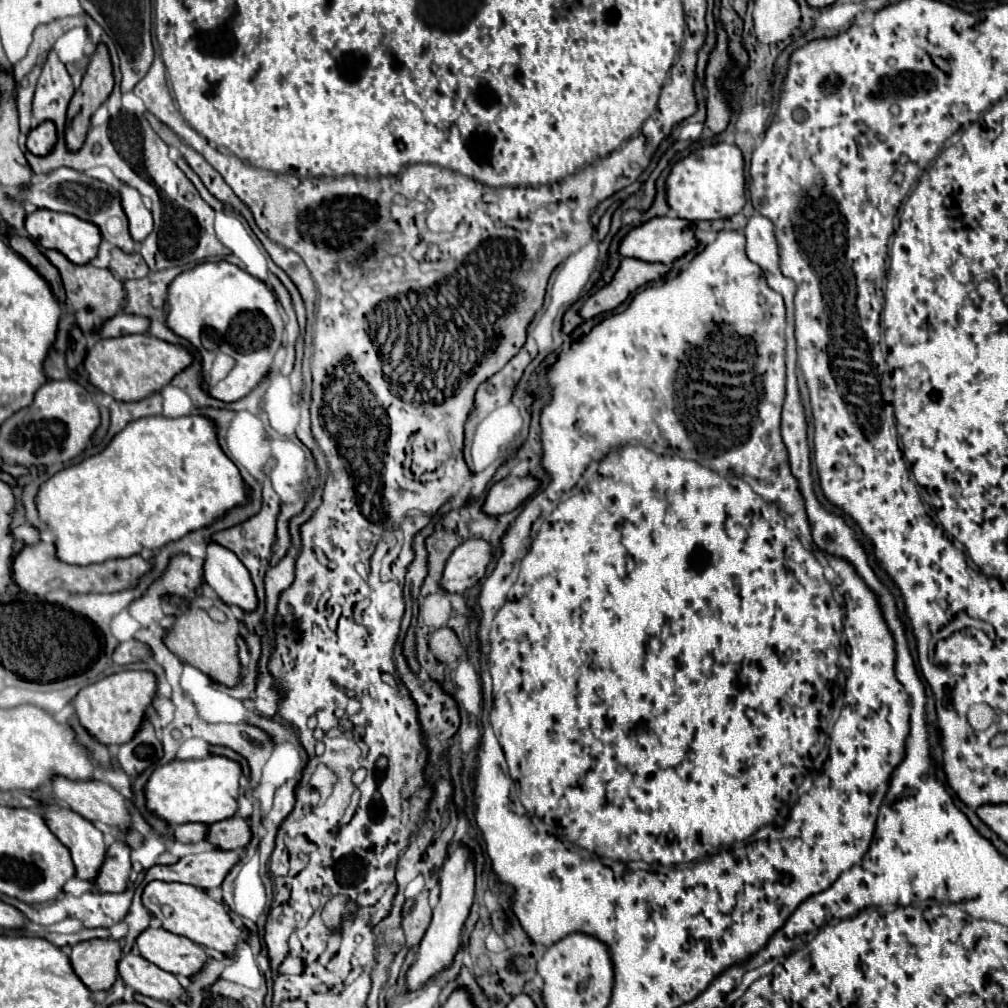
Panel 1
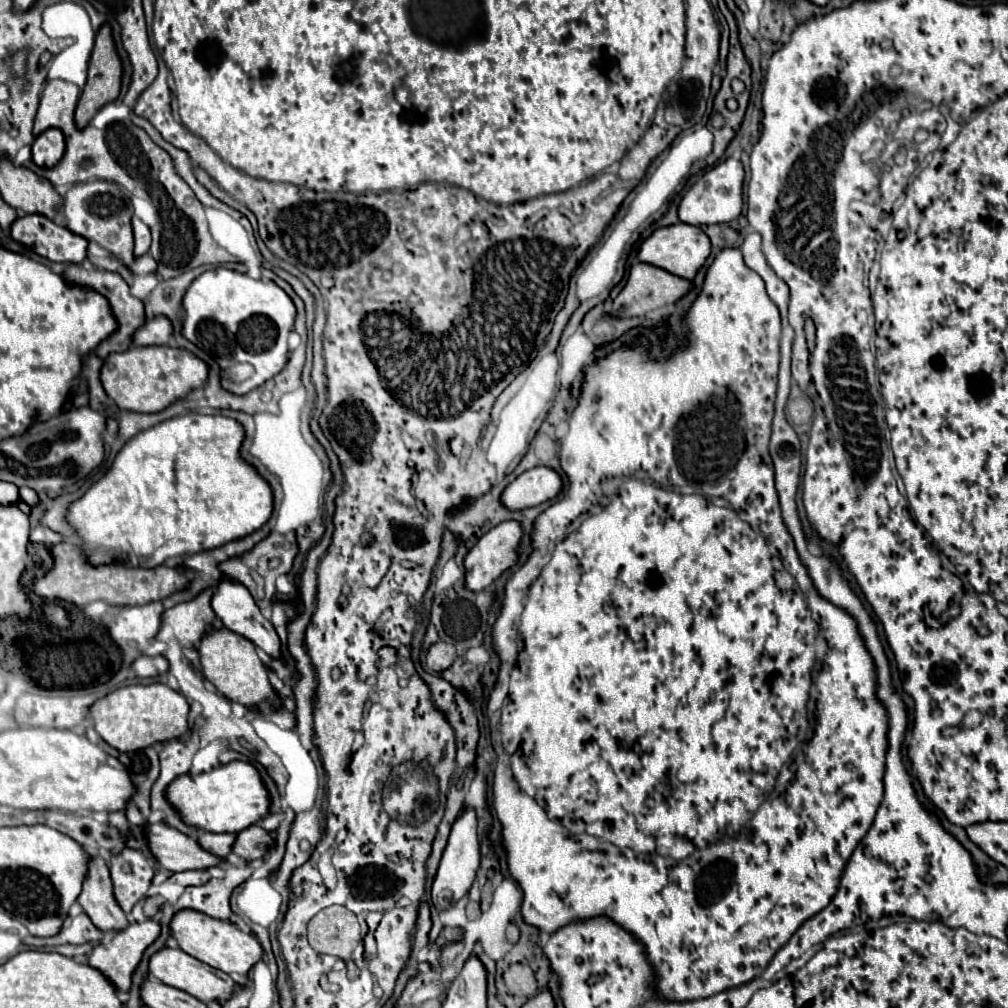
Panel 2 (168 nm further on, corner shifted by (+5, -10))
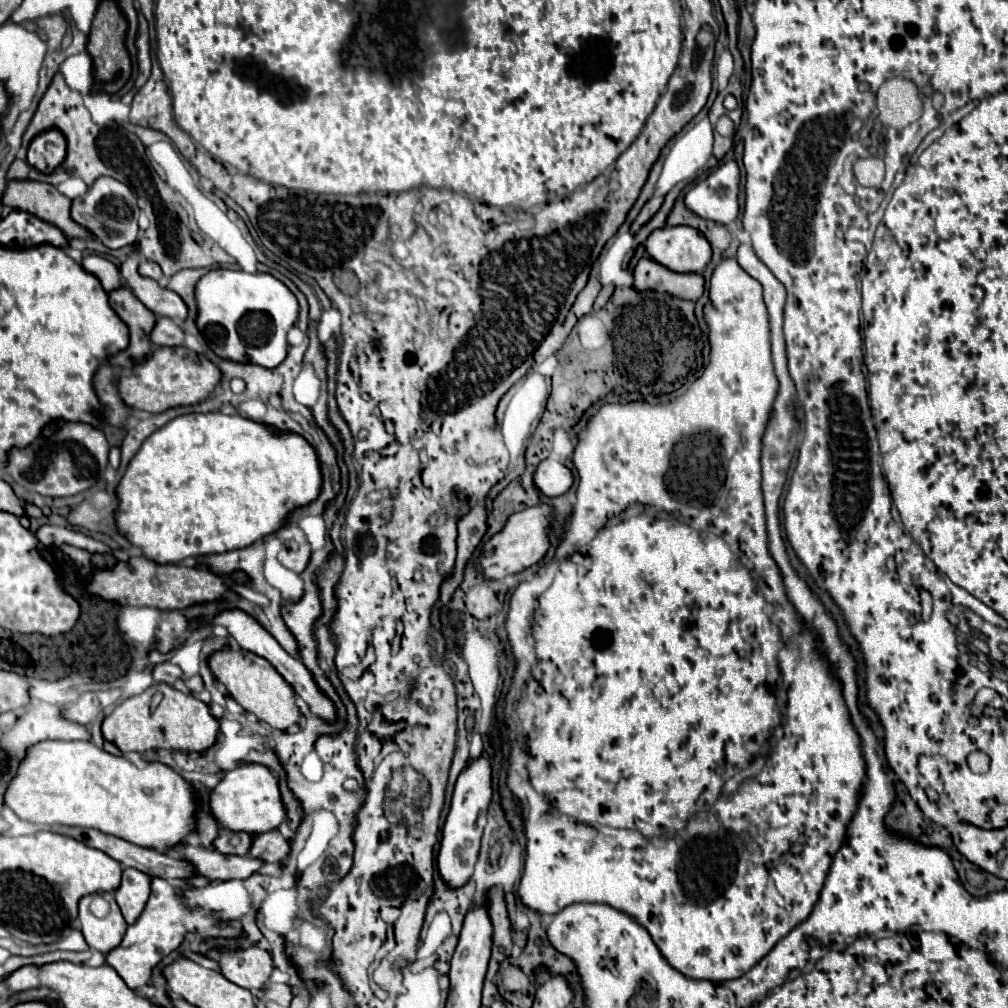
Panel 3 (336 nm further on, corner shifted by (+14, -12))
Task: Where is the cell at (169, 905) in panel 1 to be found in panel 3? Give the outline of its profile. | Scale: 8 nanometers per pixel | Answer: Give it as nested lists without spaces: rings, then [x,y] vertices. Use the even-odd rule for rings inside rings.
[[[249,946],[241,950],[219,948],[217,964],[227,980],[247,990],[261,990],[273,970],[269,952],[257,946]]]

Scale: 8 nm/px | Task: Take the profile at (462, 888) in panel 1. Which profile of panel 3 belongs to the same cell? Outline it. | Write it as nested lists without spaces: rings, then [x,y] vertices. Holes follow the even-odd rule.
[[[477,758],[469,762],[465,772],[457,778],[451,808],[443,826],[443,838],[441,838],[441,848],[437,854],[437,870],[441,880],[449,888],[461,888],[465,882],[469,882],[473,874],[473,866],[477,862],[479,854],[479,842],[481,834],[487,822],[487,806],[491,800],[491,764],[485,758]]]

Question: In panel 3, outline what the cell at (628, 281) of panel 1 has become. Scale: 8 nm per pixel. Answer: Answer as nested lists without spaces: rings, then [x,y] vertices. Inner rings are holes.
[[[641,258],[633,272],[633,288],[637,292],[657,290],[683,300],[697,300],[703,294],[703,276],[701,274],[677,274],[661,268],[655,260]]]

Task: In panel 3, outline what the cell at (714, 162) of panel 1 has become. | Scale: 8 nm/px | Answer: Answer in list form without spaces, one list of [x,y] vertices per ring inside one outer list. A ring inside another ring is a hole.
[[[735,160],[719,164],[705,180],[685,194],[685,206],[693,214],[719,224],[729,224],[739,214],[739,168]]]

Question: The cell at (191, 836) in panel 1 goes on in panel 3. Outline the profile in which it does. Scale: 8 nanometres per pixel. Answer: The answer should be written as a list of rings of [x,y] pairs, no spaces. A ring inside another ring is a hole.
[[[219,830],[219,836],[213,840],[213,846],[221,854],[245,856],[251,846],[251,834],[233,832],[233,830]]]

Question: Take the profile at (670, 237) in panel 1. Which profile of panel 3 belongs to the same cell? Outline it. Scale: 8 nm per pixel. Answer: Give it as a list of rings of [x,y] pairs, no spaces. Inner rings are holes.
[[[665,226],[651,232],[645,250],[651,260],[679,274],[701,274],[711,260],[707,238],[691,226]]]

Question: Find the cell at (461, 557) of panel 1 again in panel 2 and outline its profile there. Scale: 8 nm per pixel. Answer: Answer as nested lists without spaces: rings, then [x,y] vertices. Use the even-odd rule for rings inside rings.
[[[506,520],[492,528],[488,534],[484,534],[478,544],[466,554],[464,568],[466,568],[466,588],[480,592],[488,588],[496,578],[502,576],[504,570],[512,568],[518,562],[518,546],[522,542],[522,526],[516,520]]]

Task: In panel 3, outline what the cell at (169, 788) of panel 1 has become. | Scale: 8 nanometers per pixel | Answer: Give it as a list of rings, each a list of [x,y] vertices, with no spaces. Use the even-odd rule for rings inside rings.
[[[243,764],[223,774],[219,784],[209,792],[209,810],[221,828],[233,832],[261,834],[277,828],[285,820],[277,778],[261,764]]]

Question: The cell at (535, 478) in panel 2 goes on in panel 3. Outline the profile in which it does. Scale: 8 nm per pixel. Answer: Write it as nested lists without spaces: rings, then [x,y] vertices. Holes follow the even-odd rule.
[[[547,458],[543,460],[535,474],[533,474],[533,482],[535,482],[535,488],[543,494],[543,496],[561,496],[565,494],[571,484],[573,484],[573,474],[569,468],[565,468],[561,462],[553,460],[553,458]]]

